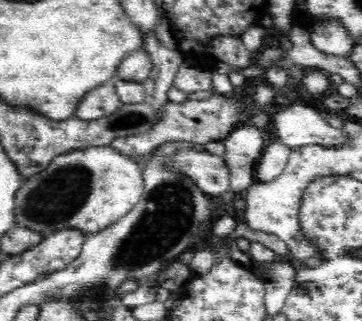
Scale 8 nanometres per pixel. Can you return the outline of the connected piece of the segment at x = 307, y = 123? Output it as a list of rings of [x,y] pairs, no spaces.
[[[310,104],[274,107],[271,136],[292,149],[308,144],[340,146],[346,142],[346,133],[328,125]]]

